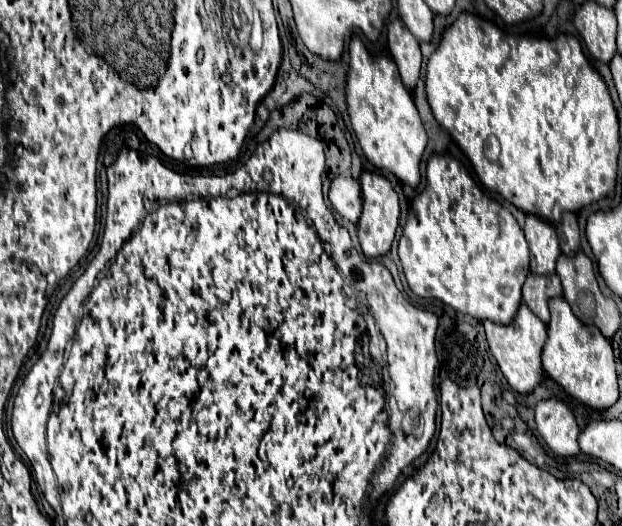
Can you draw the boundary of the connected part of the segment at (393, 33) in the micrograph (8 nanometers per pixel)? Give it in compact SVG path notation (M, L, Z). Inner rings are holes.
M393 20L387 30L387 46L389 46L393 62L399 68L405 88L413 90L421 70L419 42L415 40L415 36L411 36L409 28L401 20Z

